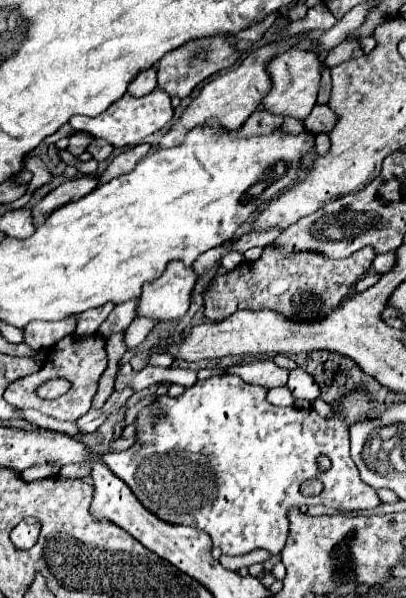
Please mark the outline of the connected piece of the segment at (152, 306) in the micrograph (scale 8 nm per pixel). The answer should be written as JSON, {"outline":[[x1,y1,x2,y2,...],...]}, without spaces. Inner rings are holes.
{"outline":[[181,262,169,264,163,276,145,284,141,296,135,298,137,316,157,322,183,318,189,308,189,292,195,286,195,280,193,268,185,268]]}

